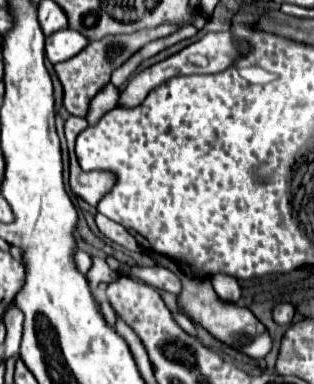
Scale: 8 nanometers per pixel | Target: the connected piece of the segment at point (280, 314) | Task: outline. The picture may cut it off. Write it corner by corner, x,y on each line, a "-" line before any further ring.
277,304
277,306
271,310
271,314
273,314
273,320
275,320
277,324
291,324
291,320
293,320
293,316
295,316
295,308
293,308
291,304

